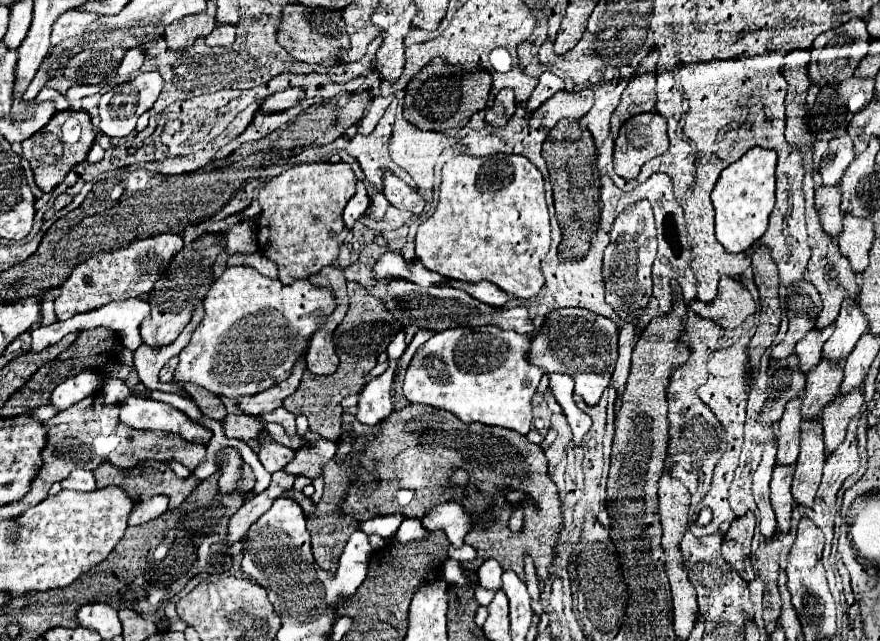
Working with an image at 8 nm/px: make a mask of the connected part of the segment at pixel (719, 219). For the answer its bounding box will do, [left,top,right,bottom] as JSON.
[712,147,776,253]

